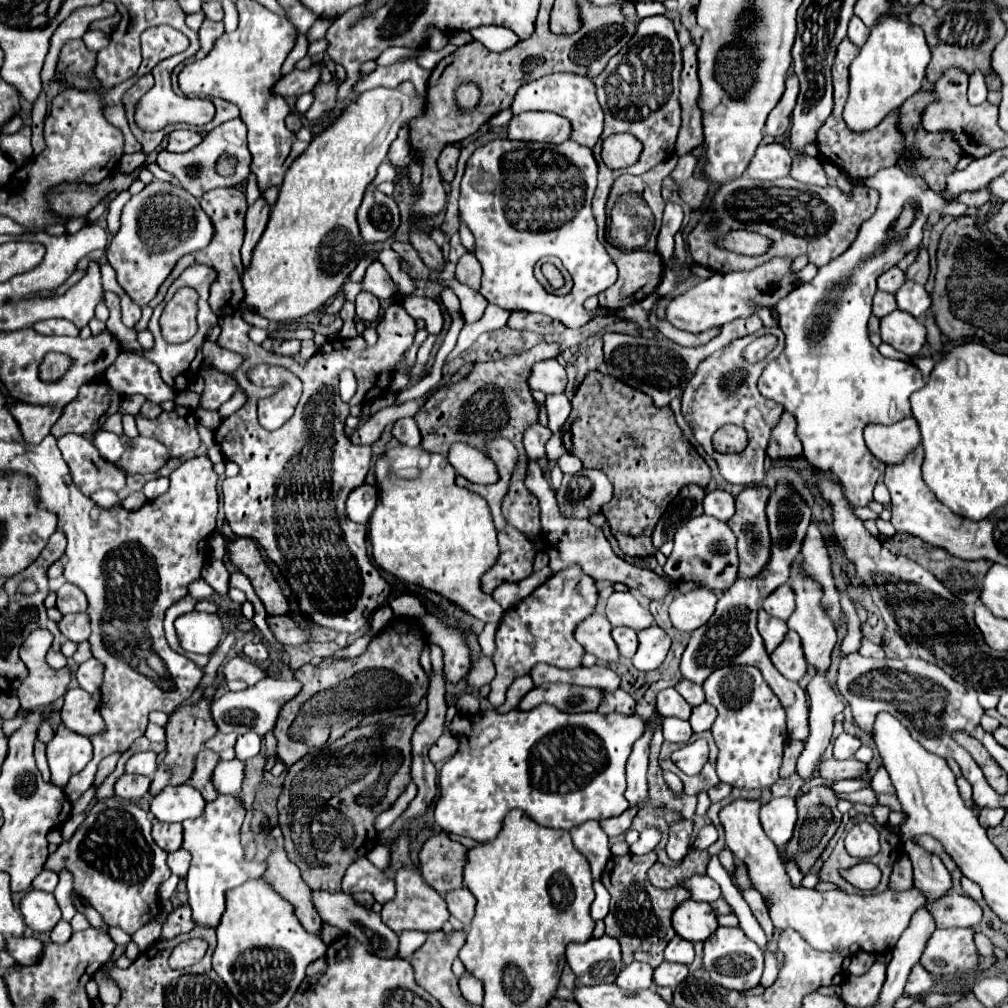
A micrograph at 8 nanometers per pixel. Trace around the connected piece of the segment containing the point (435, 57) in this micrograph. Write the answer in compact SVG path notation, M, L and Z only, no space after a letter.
M446 45L444 49L440 49L440 51L432 51L432 49L424 49L424 53L420 53L420 57L418 57L418 61L420 61L420 65L424 67L424 69L434 69L436 67L436 63L440 61L440 59L444 59L446 55L450 55L452 51L456 51L457 47L455 45Z

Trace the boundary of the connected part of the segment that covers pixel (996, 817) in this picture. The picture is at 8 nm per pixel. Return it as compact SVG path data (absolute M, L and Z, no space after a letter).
M972 805L978 809L978 819L980 819L980 825L984 827L996 827L1002 819L1004 819L1004 809L984 809L984 807L978 807L978 805Z

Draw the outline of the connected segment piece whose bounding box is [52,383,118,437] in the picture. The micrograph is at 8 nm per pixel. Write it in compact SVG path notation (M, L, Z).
M88 383L79 390L78 397L70 401L64 409L56 425L52 427L54 437L62 437L66 433L92 433L110 413L112 397L118 393L106 383Z

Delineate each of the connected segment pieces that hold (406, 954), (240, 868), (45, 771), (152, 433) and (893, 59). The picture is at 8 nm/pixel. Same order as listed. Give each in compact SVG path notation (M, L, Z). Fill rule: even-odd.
M404 931L400 935L398 955L402 959L410 959L410 955L414 953L414 949L418 949L420 945L424 945L424 933L420 933L420 931Z
M218 797L206 805L206 811L182 823L184 827L184 849L192 853L192 867L188 871L188 905L192 909L194 925L218 927L224 913L224 893L232 887L242 885L250 877L260 877L267 868L266 861L248 863L240 845L240 825L244 821L244 807L234 797Z
M37 739L34 746L34 757L37 767L41 772L42 778L44 779L44 781L49 782L51 773L48 766L45 750L45 744Z
M176 407L170 413L162 413L158 419L148 421L136 415L138 433L152 437L168 447L170 457L182 457L200 447L200 435L196 431L196 413L186 407Z
M884 17L870 33L870 39L860 47L858 57L850 65L850 95L844 107L844 121L854 131L876 127L888 113L898 109L910 95L922 89L930 47L924 31L898 17Z

